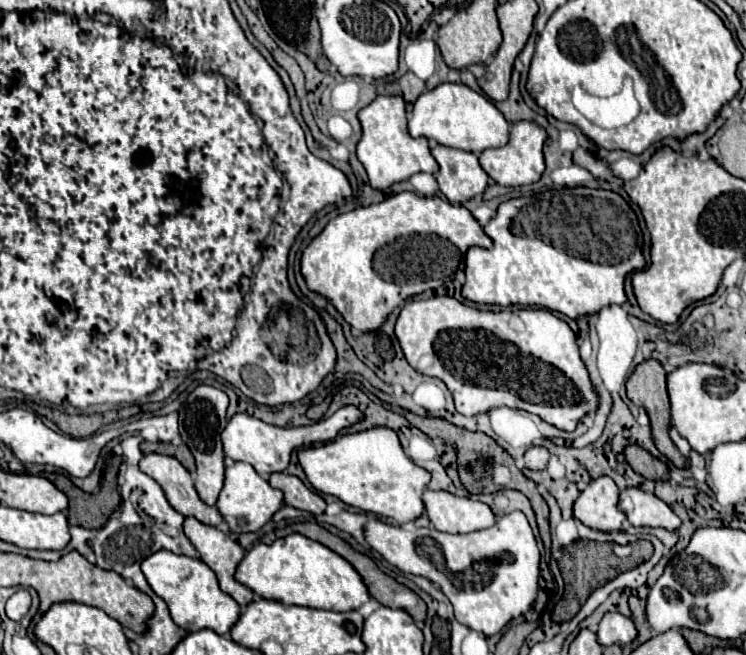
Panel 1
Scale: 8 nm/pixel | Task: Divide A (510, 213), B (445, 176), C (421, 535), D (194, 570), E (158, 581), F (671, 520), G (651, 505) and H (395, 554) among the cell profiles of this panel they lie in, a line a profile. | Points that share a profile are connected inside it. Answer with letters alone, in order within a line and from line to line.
A
B
C H
D E
F G

